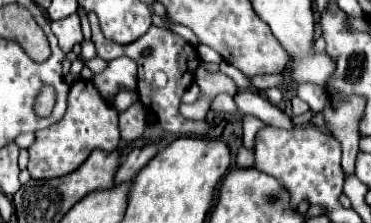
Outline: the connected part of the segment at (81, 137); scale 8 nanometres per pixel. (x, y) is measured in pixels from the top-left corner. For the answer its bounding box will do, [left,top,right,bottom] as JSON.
[29,80,121,178]

